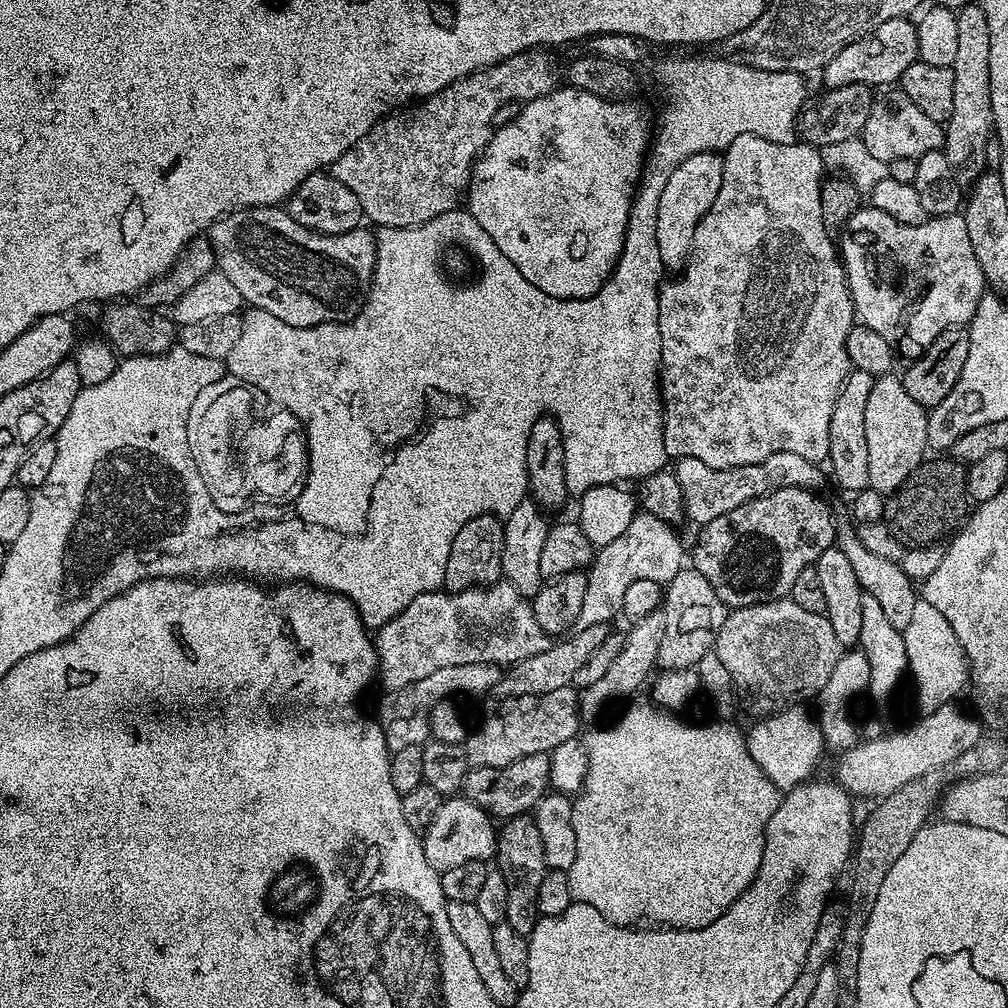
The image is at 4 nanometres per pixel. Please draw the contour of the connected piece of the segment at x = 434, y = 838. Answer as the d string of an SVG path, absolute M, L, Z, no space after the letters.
M457 794L445 799L438 806L438 814L434 814L434 818L422 832L426 862L430 862L430 866L434 866L434 870L441 873L451 870L461 862L491 861L496 855L498 843L498 828L492 823L494 820L489 813L483 812L463 795Z

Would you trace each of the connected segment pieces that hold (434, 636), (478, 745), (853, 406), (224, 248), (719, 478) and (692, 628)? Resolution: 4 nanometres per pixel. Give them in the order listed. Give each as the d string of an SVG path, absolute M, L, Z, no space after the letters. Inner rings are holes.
M497 582L479 588L467 588L461 592L437 590L418 594L418 598L414 598L414 602L410 602L410 606L406 606L406 610L402 610L402 614L390 618L390 622L386 622L379 628L375 633L374 643L376 646L376 659L378 661L378 680L385 684L385 689L395 690L398 688L409 688L414 682L418 682L418 678L426 678L429 674L434 674L434 670L446 670L446 666L466 666L470 662L486 662L487 664L511 666L520 660L534 658L534 654L542 654L542 650L550 647L554 640L553 637L542 630L542 626L538 626L538 622L534 618L531 599L523 596L514 585L507 582Z
M569 686L562 690L550 690L550 694L537 696L509 696L499 701L500 705L468 733L462 747L468 755L472 768L510 766L518 758L530 754L551 753L562 742L577 739L582 713L578 703L578 692Z
M849 371L846 382L834 402L834 414L830 414L830 450L826 461L830 476L848 494L855 494L868 487L870 482L868 451L866 451L866 398L874 390L875 376ZM832 467L832 472L831 468Z
M280 206L237 208L209 224L206 239L216 255L216 268L234 282L245 305L266 310L266 314L274 314L274 318L282 318L286 326L313 328L319 324L353 320L364 309L368 287L376 274L376 232L367 227L335 236L294 222L288 211Z
M789 452L770 454L770 458L762 462L754 462L750 466L738 466L737 468L706 466L706 462L698 462L698 458L686 458L685 456L679 457L675 464L674 473L682 488L687 519L693 520L696 526L706 525L722 514L730 514L730 510L736 509L737 506L742 506L759 496L770 494L774 490L783 488L816 490L819 489L818 486L823 482L824 476L826 480L825 469L817 461L807 460L798 454Z
M685 566L678 574L674 574L663 592L664 625L662 642L658 646L659 667L664 670L695 669L702 654L715 649L718 630L722 630L722 622L726 622L730 609L722 602L722 598L718 598L714 586L710 586L710 582L706 582L706 578L702 578L702 574L698 574L698 570L691 566Z

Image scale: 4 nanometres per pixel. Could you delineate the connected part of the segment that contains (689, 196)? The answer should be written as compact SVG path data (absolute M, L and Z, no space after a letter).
M709 150L686 158L686 162L679 164L674 174L670 174L666 190L662 190L662 198L658 198L658 254L662 254L665 269L680 270L688 263L694 230L698 230L698 222L702 222L706 210L714 206L714 198L718 198L723 169L723 155Z

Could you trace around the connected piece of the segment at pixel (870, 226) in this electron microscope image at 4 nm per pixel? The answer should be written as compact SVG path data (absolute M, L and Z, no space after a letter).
M862 206L844 225L840 238L838 255L844 265L844 275L848 278L848 293L852 296L852 307L859 323L882 334L882 338L886 338L886 342L890 342L893 350L899 355L901 352L905 356L905 361L917 360L934 342L934 338L938 338L938 334L942 334L947 328L958 328L972 323L974 310L978 310L978 302L986 295L986 281L982 274L982 266L978 266L978 258L974 258L974 246L970 246L970 233L966 230L963 215L934 216L924 220L918 226L910 226L890 218L890 214L886 214L882 210L871 206Z

